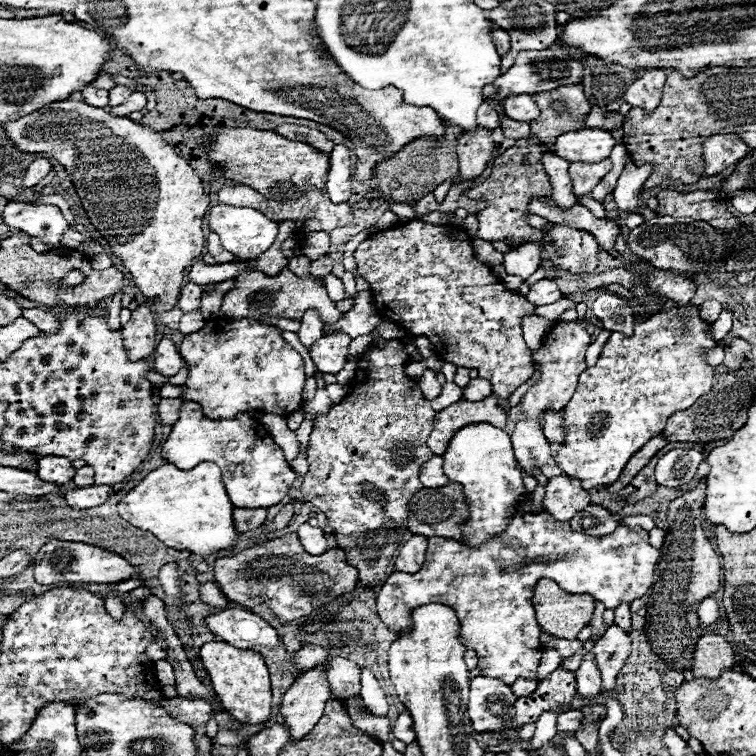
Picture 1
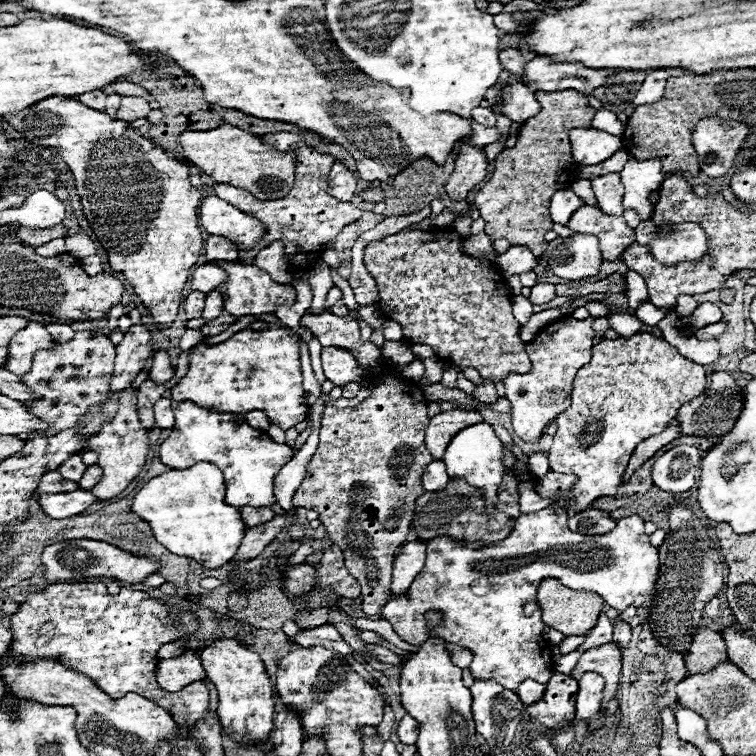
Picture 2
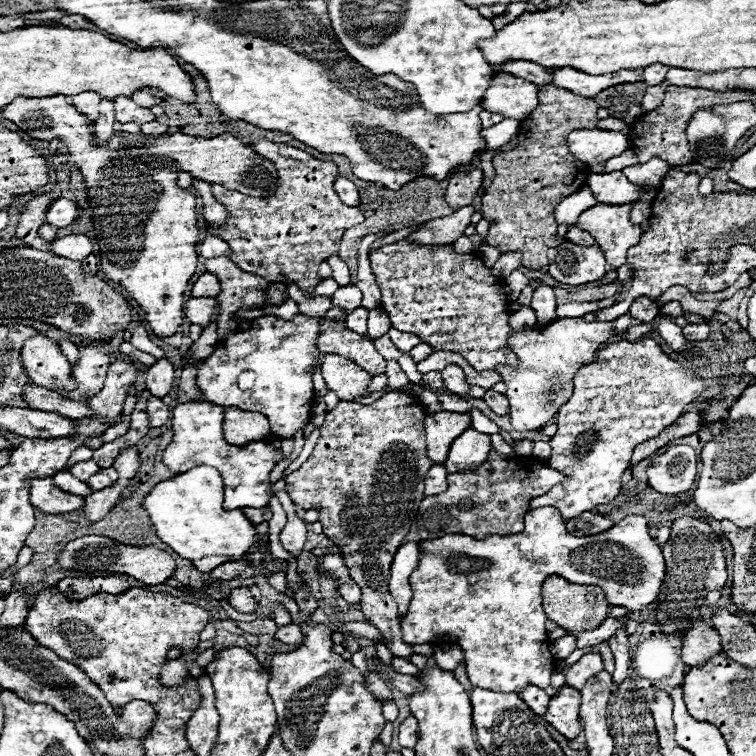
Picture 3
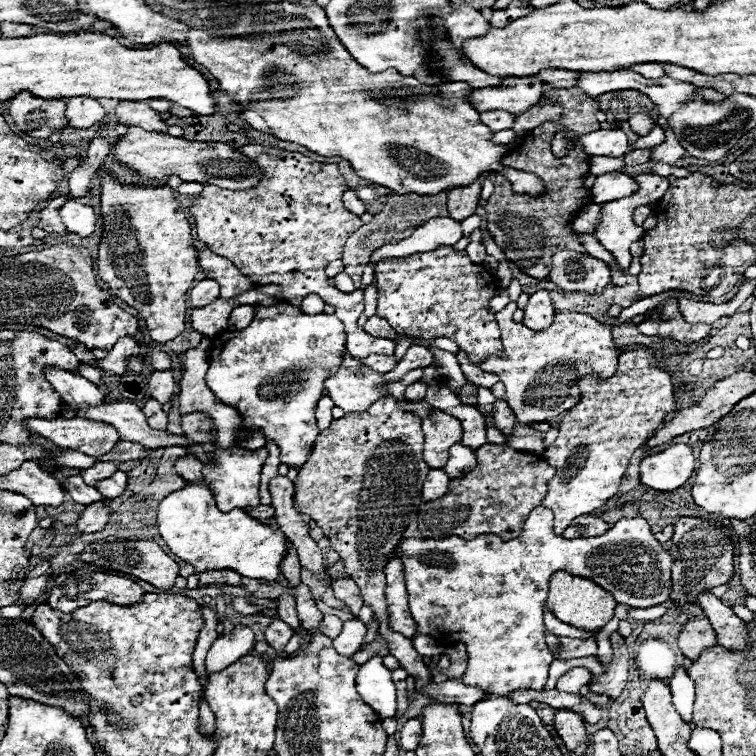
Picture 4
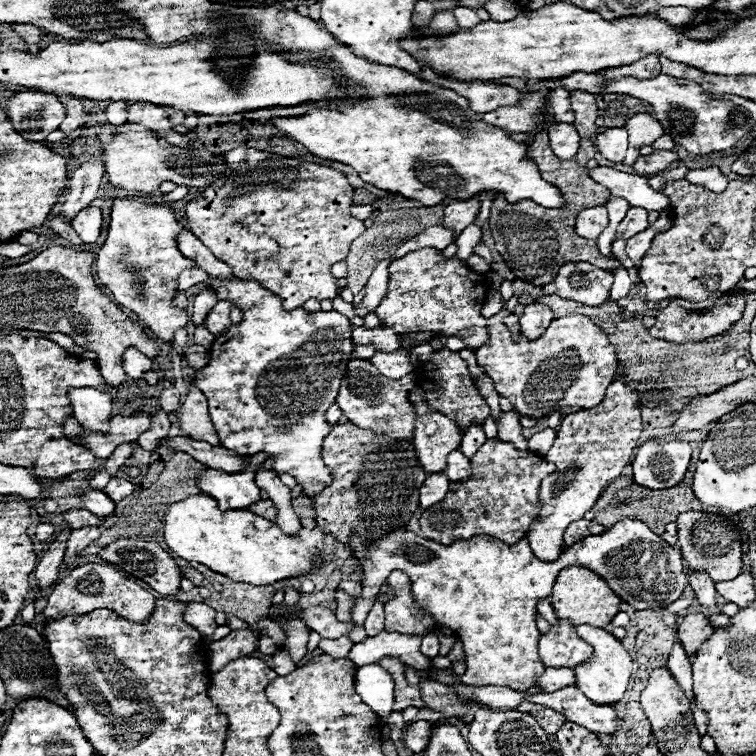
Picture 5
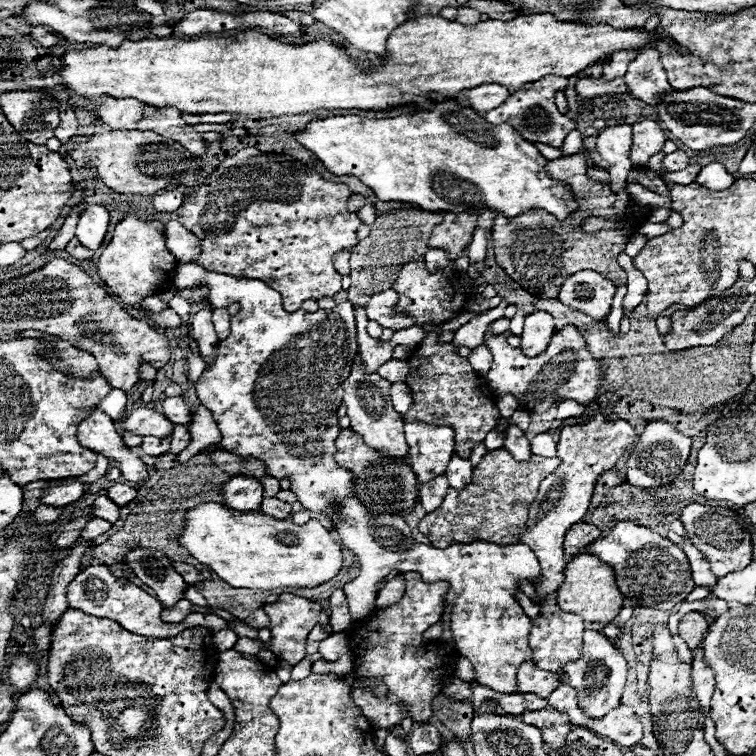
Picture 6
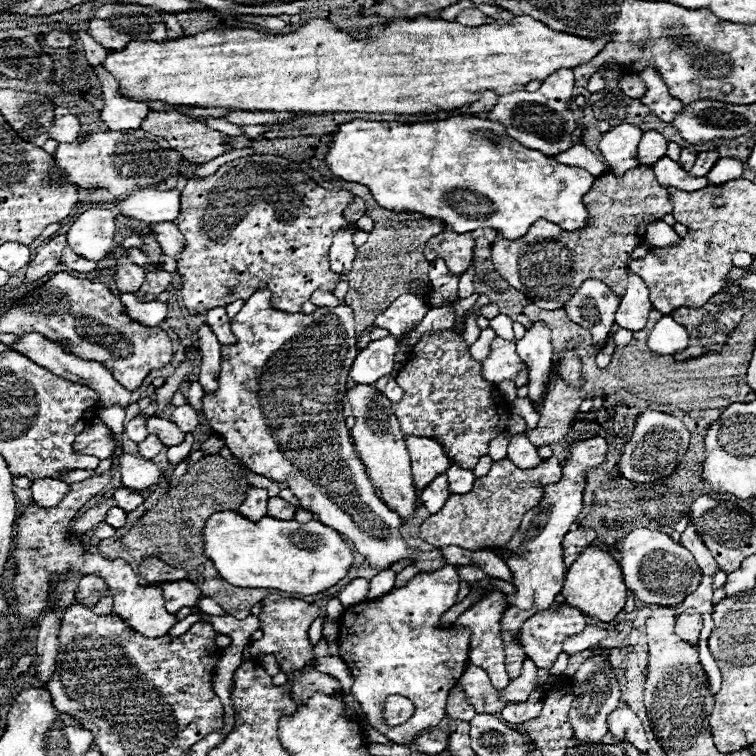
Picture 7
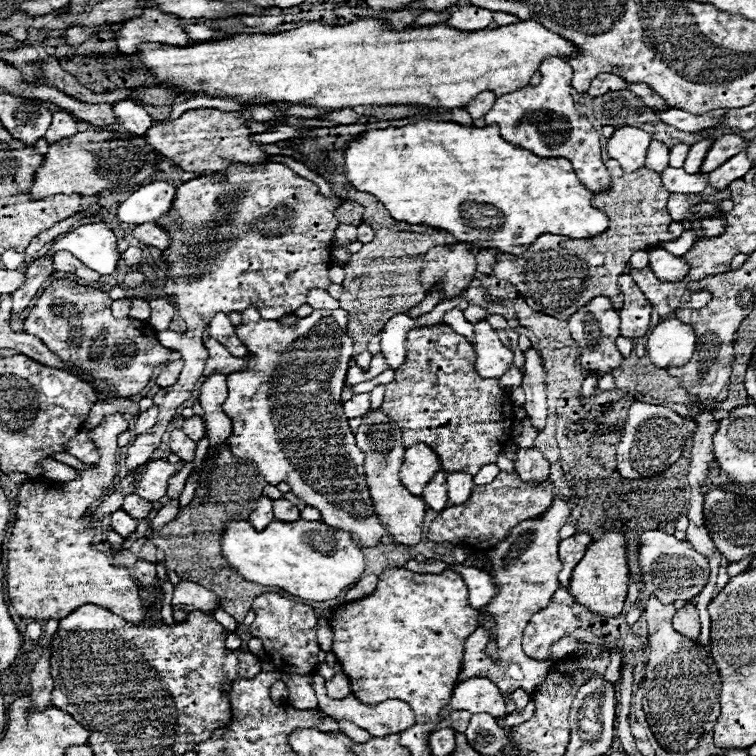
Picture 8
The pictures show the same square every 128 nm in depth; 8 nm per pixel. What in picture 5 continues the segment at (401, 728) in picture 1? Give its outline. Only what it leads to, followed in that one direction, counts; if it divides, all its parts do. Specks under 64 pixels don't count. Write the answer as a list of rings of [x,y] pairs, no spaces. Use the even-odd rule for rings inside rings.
[[[418,720],[418,722],[412,722],[410,726],[406,726],[404,746],[410,748],[412,752],[422,752],[430,740],[430,728],[432,728],[432,724],[426,720]]]

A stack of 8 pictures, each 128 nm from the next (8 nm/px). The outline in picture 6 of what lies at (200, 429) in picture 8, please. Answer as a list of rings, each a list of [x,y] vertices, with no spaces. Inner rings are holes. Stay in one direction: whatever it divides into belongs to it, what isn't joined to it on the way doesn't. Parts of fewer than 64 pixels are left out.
[[[172,396],[172,398],[166,398],[162,402],[162,408],[164,408],[164,416],[174,422],[174,424],[188,424],[190,422],[190,412],[186,408],[186,402],[182,396]]]

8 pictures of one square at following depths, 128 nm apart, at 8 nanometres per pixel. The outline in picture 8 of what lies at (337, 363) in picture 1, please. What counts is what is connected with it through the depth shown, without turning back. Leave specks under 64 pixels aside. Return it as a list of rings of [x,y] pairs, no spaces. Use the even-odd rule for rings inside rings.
[[[380,408],[366,412],[362,424],[356,430],[356,444],[366,454],[364,468],[366,480],[370,488],[370,498],[374,502],[376,514],[388,526],[390,536],[394,542],[404,546],[416,546],[422,538],[422,520],[426,512],[426,504],[420,496],[410,494],[404,484],[400,482],[400,466],[404,462],[404,446],[402,446],[402,432],[398,424],[390,420]]]

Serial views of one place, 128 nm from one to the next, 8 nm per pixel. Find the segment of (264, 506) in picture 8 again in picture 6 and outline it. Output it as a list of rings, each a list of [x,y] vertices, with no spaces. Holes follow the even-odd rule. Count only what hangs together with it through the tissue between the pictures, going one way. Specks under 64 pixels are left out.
[[[232,476],[222,488],[224,504],[238,512],[258,512],[262,502],[262,484],[256,478]]]

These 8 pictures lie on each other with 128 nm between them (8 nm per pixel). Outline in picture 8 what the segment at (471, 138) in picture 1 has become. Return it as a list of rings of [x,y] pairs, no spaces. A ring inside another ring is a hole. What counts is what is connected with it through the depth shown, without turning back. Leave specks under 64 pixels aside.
[[[468,242],[452,246],[434,246],[426,252],[422,262],[422,284],[428,290],[442,282],[446,298],[454,298],[464,292],[474,278],[476,262]]]

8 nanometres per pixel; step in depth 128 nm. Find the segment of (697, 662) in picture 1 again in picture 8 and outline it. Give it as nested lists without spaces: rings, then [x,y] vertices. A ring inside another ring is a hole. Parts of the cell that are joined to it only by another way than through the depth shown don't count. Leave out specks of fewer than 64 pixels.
[[[686,604],[684,608],[680,608],[674,616],[674,628],[690,638],[690,640],[698,640],[700,634],[700,620],[698,620],[698,610],[694,604]]]

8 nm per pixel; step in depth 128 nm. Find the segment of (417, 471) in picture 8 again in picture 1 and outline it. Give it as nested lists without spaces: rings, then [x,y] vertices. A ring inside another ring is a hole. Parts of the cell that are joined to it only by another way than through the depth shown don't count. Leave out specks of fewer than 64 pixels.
[[[484,398],[478,402],[454,402],[448,408],[436,412],[434,416],[434,430],[428,438],[428,448],[434,454],[444,454],[446,450],[446,442],[450,442],[450,438],[466,424],[474,424],[474,422],[488,422],[494,424],[498,428],[506,426],[506,412],[496,404],[496,398]]]

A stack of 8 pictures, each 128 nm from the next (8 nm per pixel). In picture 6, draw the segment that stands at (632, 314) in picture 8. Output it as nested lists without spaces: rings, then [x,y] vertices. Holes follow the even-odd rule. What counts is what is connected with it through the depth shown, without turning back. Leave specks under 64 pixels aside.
[[[624,252],[618,256],[618,264],[620,264],[620,266],[626,270],[626,274],[628,274],[628,294],[626,294],[626,298],[624,298],[624,314],[630,314],[630,312],[642,302],[648,284],[646,284],[646,278],[642,276],[642,272],[634,268],[632,258],[626,256]]]

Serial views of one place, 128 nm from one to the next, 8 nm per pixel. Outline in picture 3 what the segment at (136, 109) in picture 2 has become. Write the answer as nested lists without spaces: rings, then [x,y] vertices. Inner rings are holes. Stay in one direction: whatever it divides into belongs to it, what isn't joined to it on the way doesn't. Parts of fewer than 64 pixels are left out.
[[[118,96],[116,100],[116,120],[118,122],[138,122],[138,124],[144,124],[144,122],[152,122],[156,116],[150,112],[150,108],[144,108],[144,106],[138,106],[132,98],[128,96]]]

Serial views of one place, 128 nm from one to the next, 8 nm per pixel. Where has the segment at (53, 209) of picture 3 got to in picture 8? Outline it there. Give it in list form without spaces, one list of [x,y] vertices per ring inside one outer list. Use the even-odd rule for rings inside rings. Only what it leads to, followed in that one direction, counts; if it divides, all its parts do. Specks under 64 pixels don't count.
[[[102,220],[74,228],[72,232],[64,234],[64,238],[56,240],[50,250],[68,250],[98,274],[112,274],[120,260],[116,236]]]

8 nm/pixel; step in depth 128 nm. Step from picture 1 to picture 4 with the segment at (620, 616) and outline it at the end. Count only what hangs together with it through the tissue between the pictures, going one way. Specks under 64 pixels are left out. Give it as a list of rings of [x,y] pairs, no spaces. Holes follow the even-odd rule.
[[[614,632],[610,636],[610,642],[612,642],[612,650],[614,650],[614,660],[610,666],[604,666],[604,676],[602,676],[602,680],[598,680],[592,686],[592,692],[606,694],[610,698],[618,698],[628,682],[630,656],[628,656],[628,648],[624,644],[624,638],[618,632]]]

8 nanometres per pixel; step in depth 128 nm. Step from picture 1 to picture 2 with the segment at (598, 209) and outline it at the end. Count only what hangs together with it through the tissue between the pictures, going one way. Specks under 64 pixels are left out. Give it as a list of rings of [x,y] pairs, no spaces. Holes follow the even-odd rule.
[[[578,180],[578,182],[574,182],[574,184],[572,184],[572,190],[584,200],[584,204],[588,204],[588,206],[596,206],[596,198],[594,198],[590,180]]]

